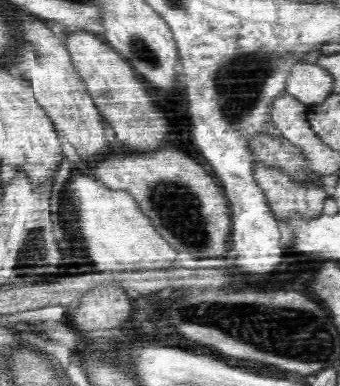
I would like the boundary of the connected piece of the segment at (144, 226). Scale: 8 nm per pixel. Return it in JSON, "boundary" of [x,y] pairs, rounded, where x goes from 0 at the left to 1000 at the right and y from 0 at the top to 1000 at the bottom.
{"boundary":[[[224,451],[200,472],[194,523],[259,668],[282,679],[282,699],[376,699],[388,689],[488,694],[524,663],[524,653],[453,596],[376,495],[324,490],[291,464],[276,466],[276,456]]]}

